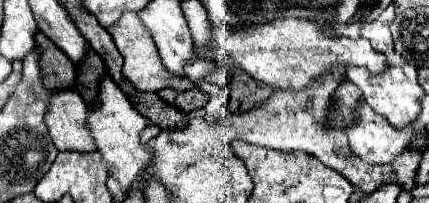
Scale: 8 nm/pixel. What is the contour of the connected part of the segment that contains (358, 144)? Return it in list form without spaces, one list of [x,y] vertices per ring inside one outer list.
[[[364,100],[358,102],[358,118],[352,126],[344,128],[352,154],[368,164],[386,164],[402,152],[412,138],[396,138],[396,128],[386,118],[374,114]]]

